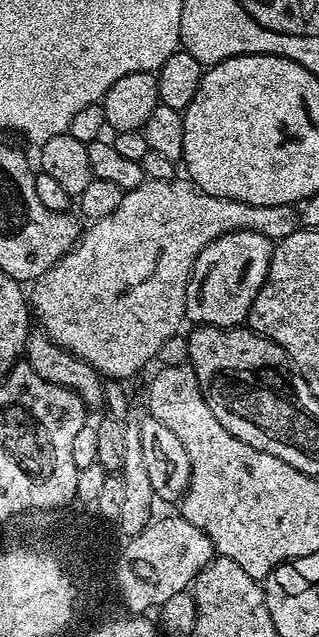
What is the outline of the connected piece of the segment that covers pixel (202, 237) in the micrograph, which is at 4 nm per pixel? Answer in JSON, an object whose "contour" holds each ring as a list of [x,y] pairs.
{"contour":[[[165,179],[145,180],[137,188],[126,191],[121,200],[121,205],[113,212],[109,212],[109,216],[90,223],[80,233],[79,241],[76,242],[75,247],[61,260],[57,260],[57,264],[53,264],[53,268],[49,268],[40,278],[36,278],[30,287],[29,306],[33,311],[34,321],[38,325],[39,322],[43,325],[40,326],[42,333],[53,339],[57,345],[65,348],[70,354],[75,354],[81,360],[85,360],[85,364],[92,366],[96,372],[103,375],[104,379],[126,380],[125,378],[133,377],[138,370],[145,369],[158,356],[159,349],[178,332],[179,325],[184,325],[185,292],[187,291],[187,282],[191,279],[191,269],[199,253],[210,242],[217,240],[221,235],[227,234],[231,230],[252,230],[266,238],[278,240],[289,236],[294,230],[300,229],[301,223],[294,205],[278,206],[277,204],[265,204],[264,206],[258,206],[257,204],[249,204],[248,202],[233,200],[232,198],[218,198],[217,196],[209,196],[190,180],[179,181],[167,181]]]}

